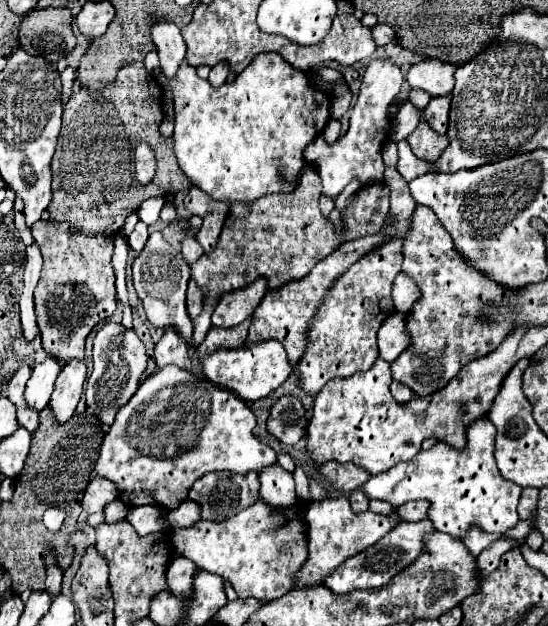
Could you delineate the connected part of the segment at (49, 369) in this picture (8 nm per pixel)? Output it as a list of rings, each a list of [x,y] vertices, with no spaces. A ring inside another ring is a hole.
[[[49,356],[43,364],[33,366],[33,374],[27,382],[27,390],[25,390],[25,400],[29,406],[43,410],[49,404],[49,398],[53,394],[53,386],[55,380],[61,372],[61,362],[55,356]]]

